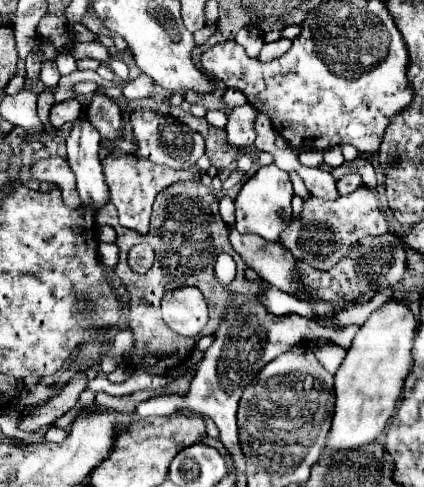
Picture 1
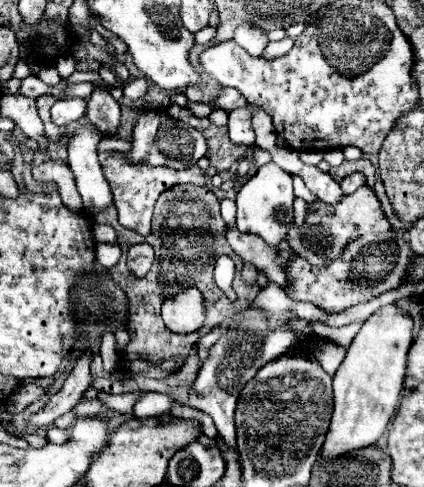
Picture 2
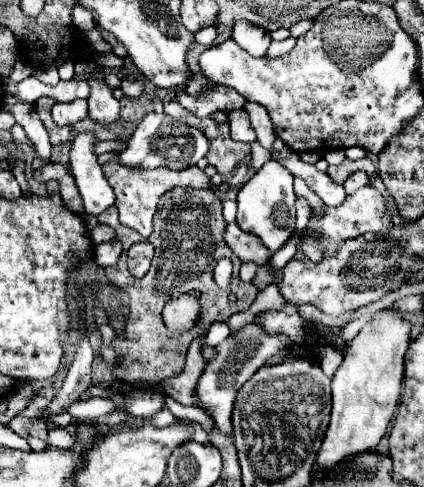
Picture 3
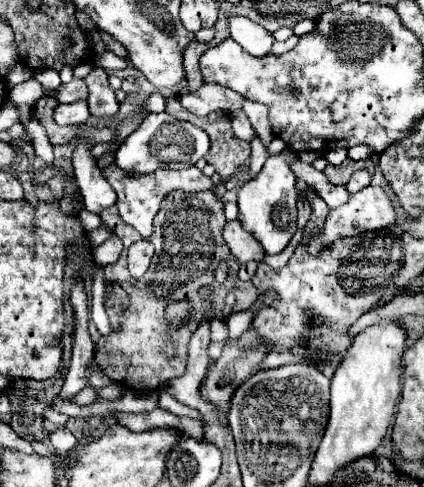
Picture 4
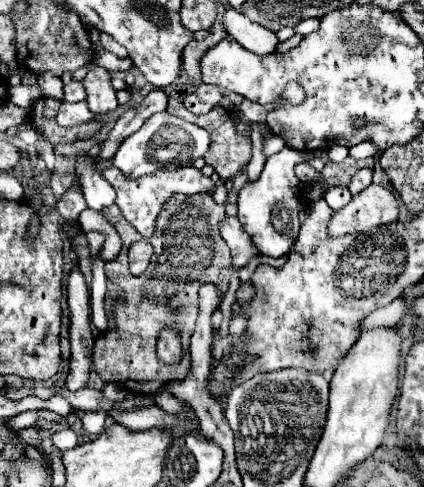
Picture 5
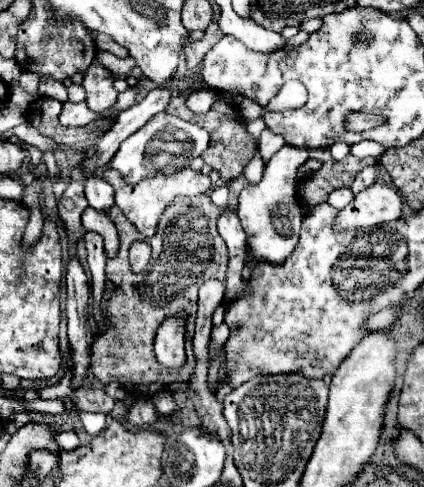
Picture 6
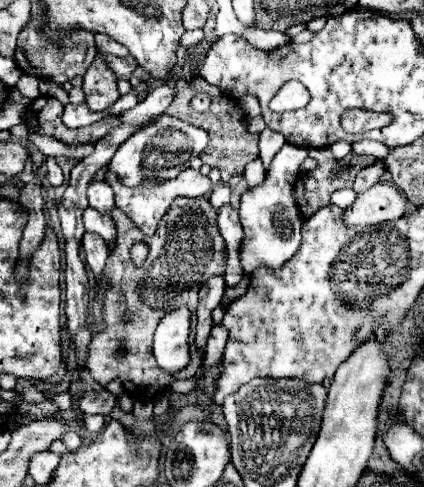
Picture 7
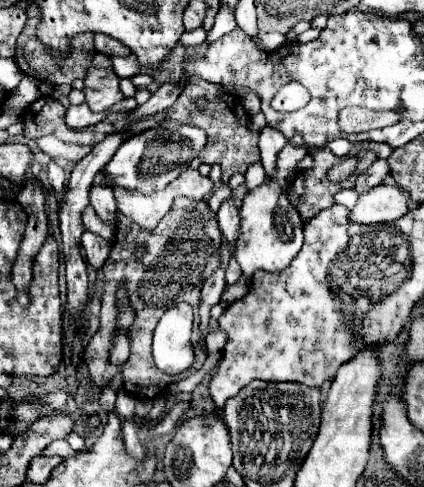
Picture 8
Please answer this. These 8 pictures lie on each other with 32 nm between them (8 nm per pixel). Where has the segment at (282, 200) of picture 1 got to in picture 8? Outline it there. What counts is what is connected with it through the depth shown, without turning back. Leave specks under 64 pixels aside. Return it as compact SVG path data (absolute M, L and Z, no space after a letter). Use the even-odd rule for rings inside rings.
M286 144L276 160L276 172L266 178L266 182L254 190L250 190L240 206L240 242L236 244L236 260L242 266L246 276L252 276L256 270L280 272L290 260L300 252L304 234L302 234L302 218L298 210L288 200L288 188L294 182L298 172L298 162L308 154L306 146Z

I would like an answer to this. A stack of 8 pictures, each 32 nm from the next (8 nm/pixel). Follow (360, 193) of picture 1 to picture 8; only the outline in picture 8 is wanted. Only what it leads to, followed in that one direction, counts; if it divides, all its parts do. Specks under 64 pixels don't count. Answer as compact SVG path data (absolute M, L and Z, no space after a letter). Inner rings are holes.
M378 184L360 194L356 206L350 210L348 220L356 224L382 224L394 222L408 212L408 198L398 186Z

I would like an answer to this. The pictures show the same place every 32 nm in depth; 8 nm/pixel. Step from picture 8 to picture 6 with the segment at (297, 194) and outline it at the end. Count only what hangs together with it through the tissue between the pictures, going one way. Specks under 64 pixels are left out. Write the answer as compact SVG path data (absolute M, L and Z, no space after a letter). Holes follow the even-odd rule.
M310 150L310 158L322 162L322 168L310 176L310 180L298 184L298 196L306 210L312 210L316 204L326 202L328 192L340 186L350 186L356 172L352 166L342 162L334 162L328 150Z

